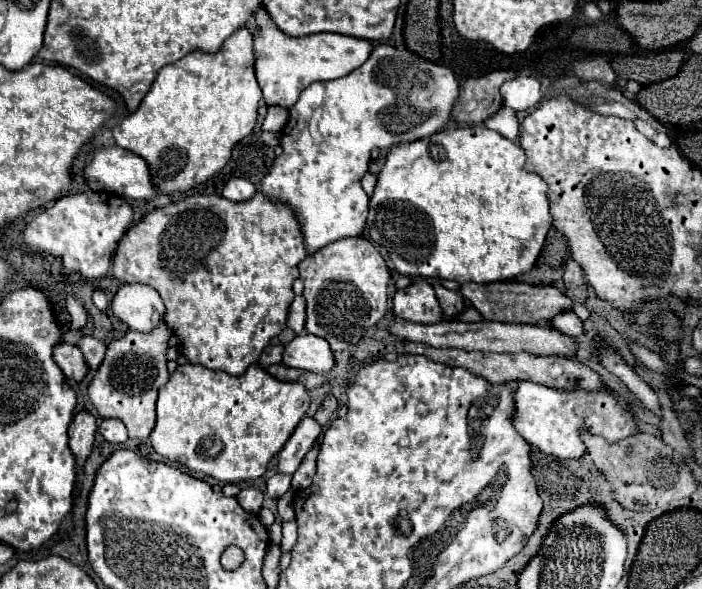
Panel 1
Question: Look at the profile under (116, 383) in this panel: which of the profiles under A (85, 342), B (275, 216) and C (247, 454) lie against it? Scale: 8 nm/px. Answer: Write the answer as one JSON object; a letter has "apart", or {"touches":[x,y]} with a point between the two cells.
{"A":{"touches":[104,356]},"B":{"touches":[168,326]},"C":{"touches":[156,405]}}

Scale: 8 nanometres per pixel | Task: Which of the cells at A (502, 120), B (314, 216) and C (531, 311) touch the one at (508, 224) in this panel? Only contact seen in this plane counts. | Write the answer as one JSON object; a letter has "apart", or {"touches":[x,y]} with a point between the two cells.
{"A":{"touches":[499,133]},"B":{"touches":[416,139]},"C":{"touches":[486,283]}}

